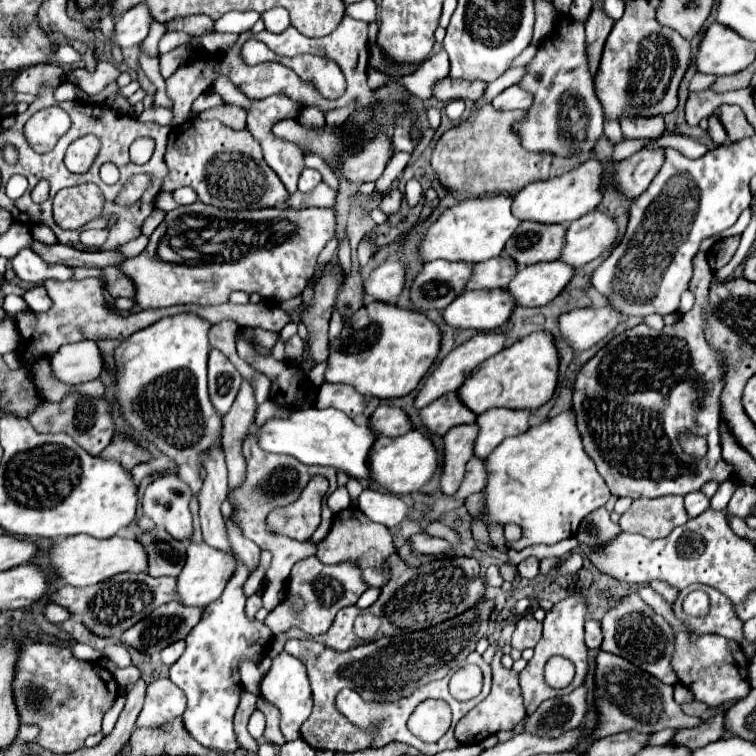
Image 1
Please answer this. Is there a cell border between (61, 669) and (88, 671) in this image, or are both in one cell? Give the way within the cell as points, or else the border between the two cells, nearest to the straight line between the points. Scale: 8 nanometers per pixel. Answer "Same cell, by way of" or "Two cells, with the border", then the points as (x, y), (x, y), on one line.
Same cell, by way of (74, 669)

